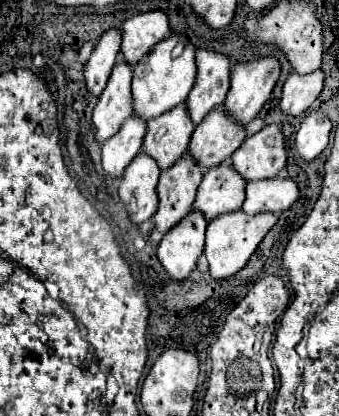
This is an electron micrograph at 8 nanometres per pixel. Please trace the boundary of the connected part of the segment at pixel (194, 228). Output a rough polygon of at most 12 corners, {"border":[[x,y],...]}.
{"border":[[193,210],[163,236],[157,260],[185,280],[203,254],[205,218]]}

